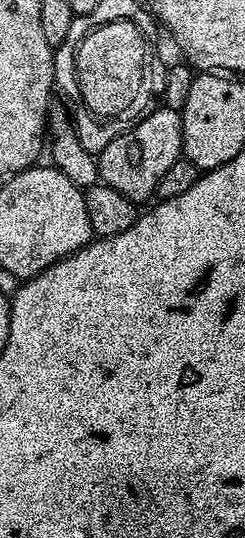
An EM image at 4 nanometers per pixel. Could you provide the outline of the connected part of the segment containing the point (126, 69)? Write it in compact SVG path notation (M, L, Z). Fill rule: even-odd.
M129 19L95 24L81 37L81 43L76 47L74 74L79 102L84 102L93 116L104 121L119 119L128 117L131 111L143 112L149 106L152 74L158 71L158 67L148 38Z

